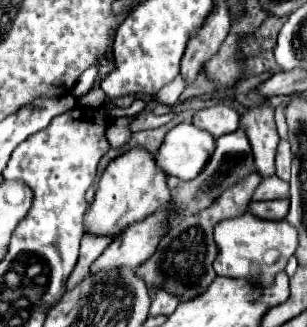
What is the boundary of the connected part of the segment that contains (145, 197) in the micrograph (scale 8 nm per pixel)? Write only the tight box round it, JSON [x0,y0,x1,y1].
[84,148,172,236]

